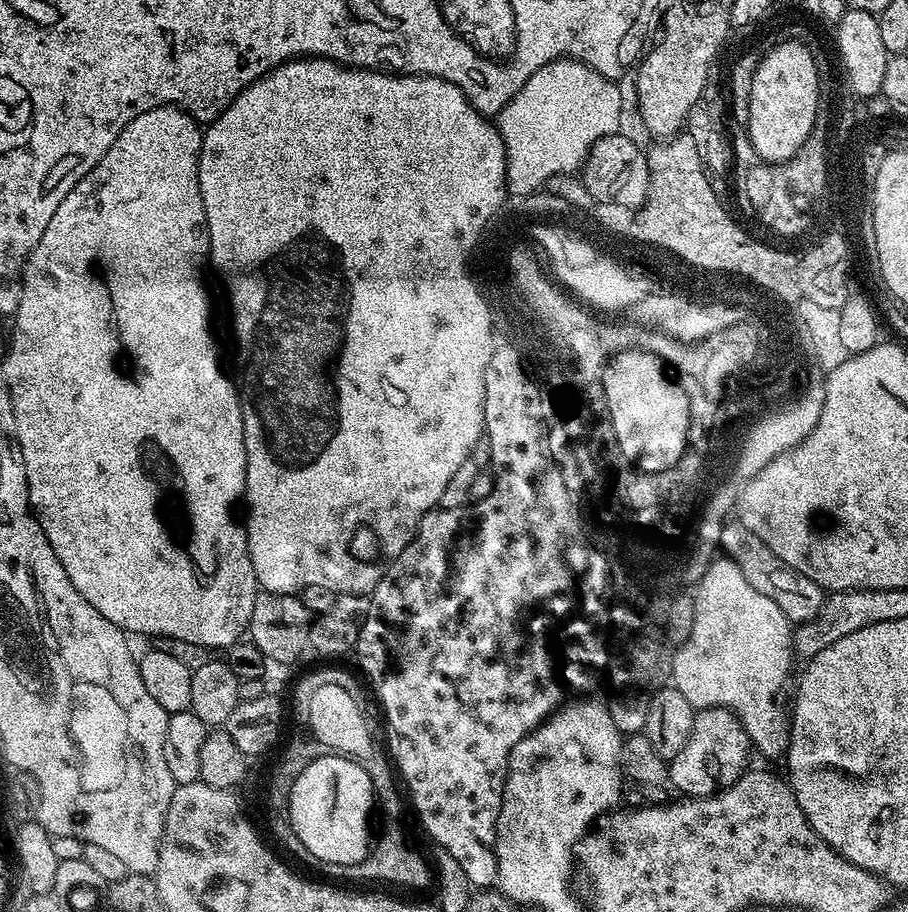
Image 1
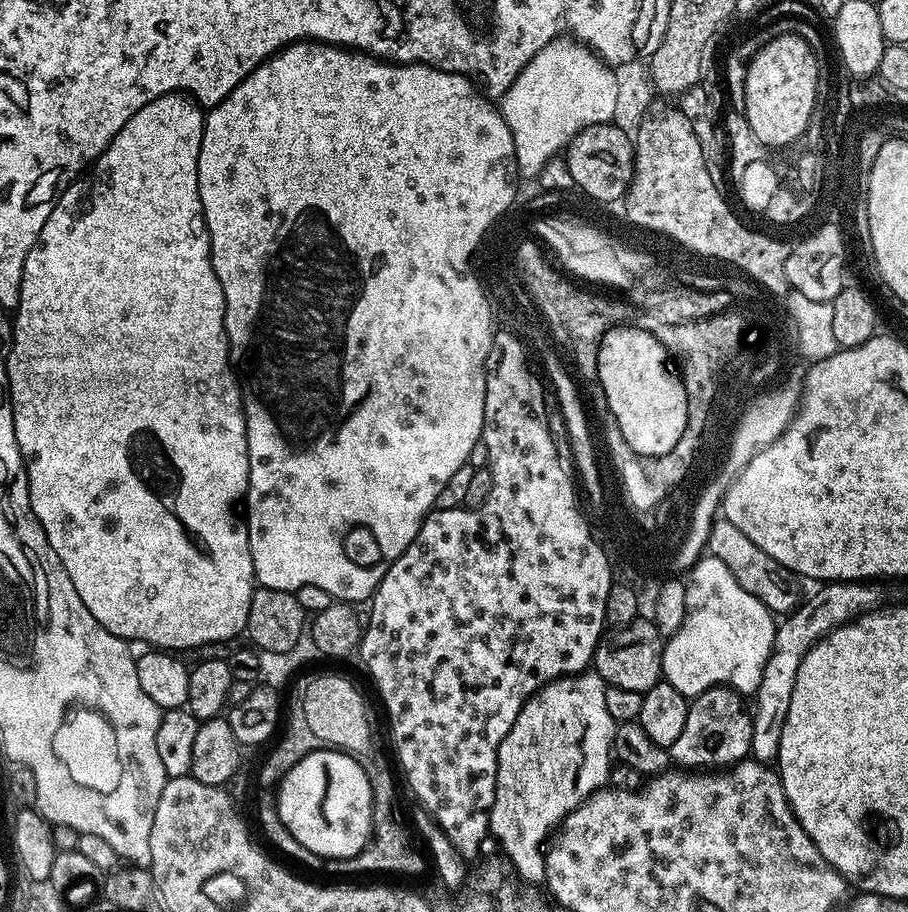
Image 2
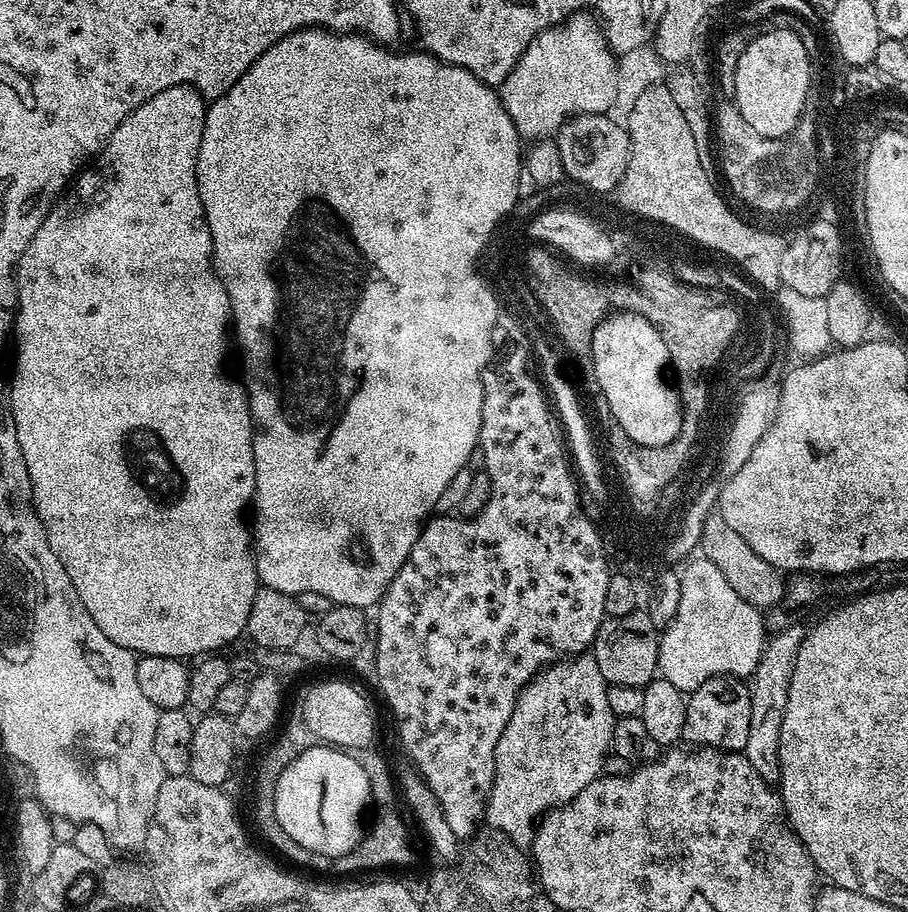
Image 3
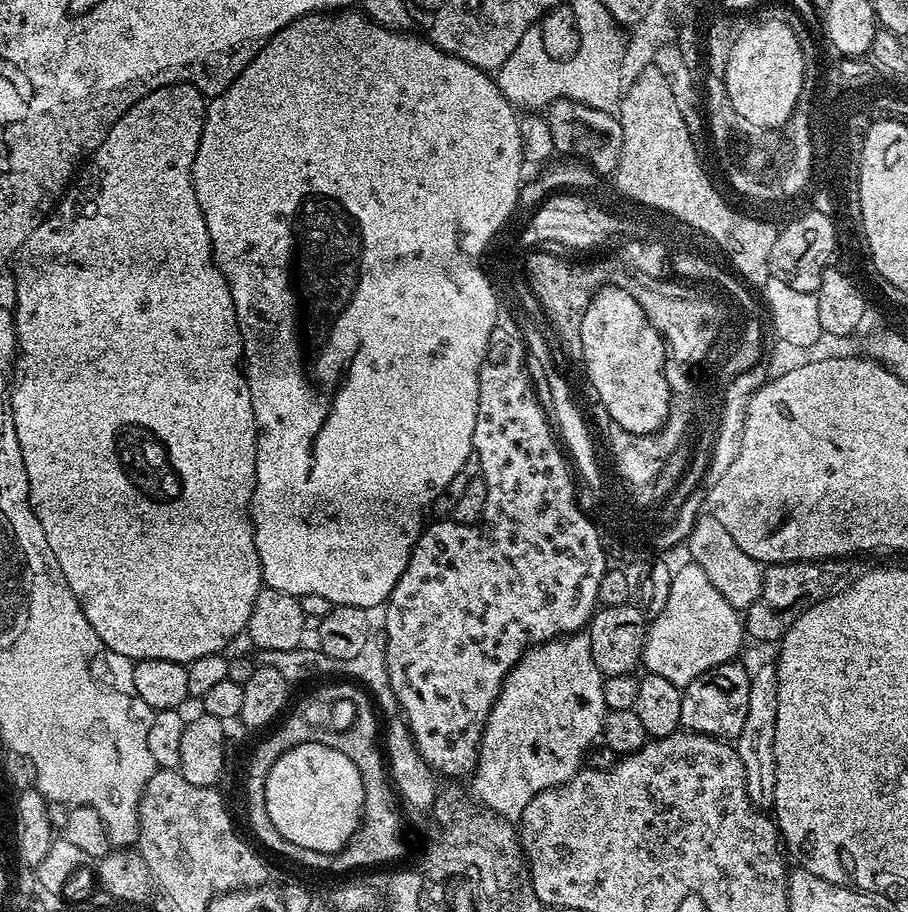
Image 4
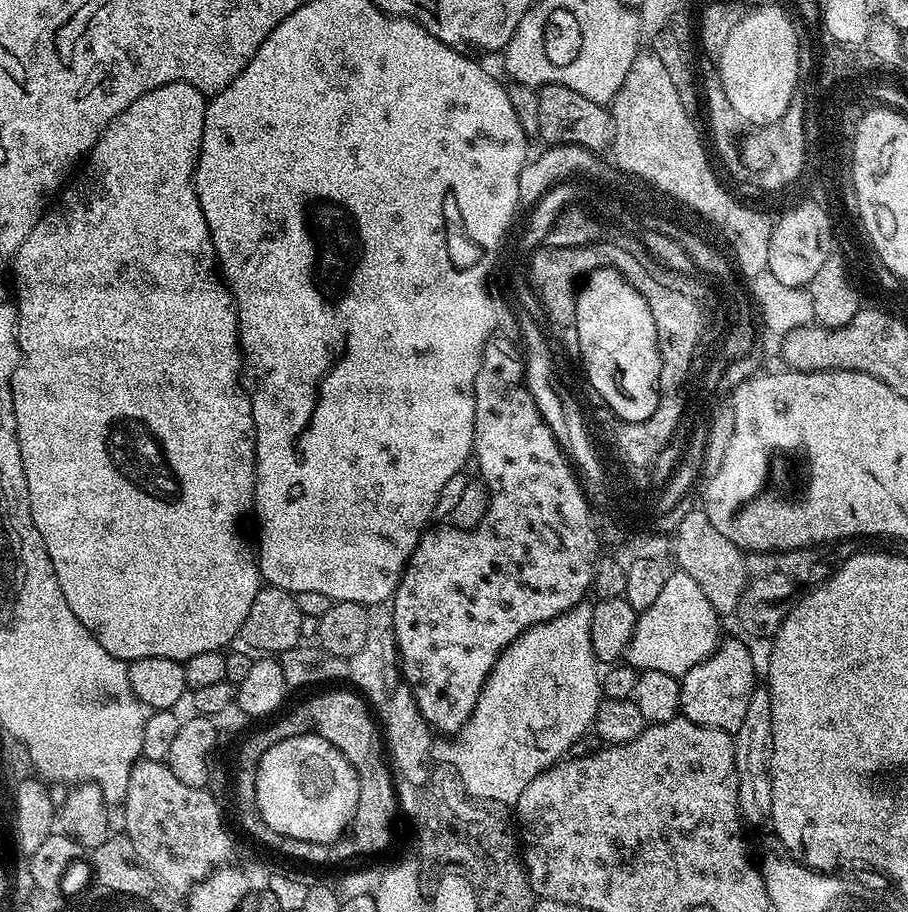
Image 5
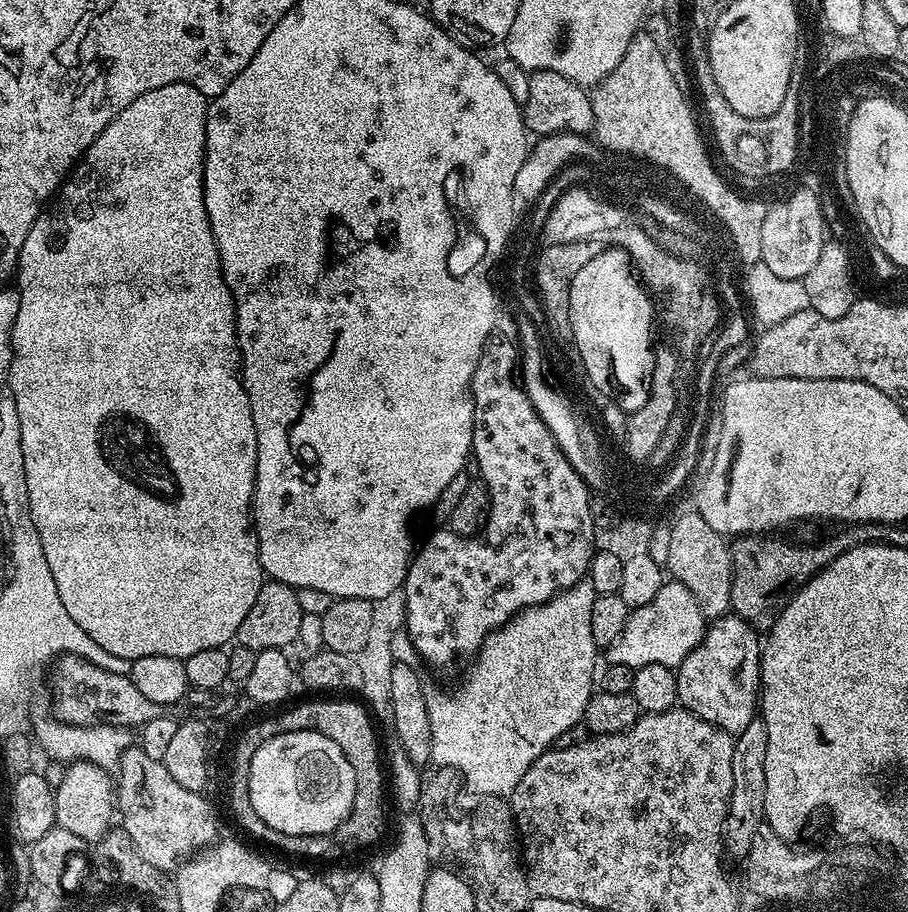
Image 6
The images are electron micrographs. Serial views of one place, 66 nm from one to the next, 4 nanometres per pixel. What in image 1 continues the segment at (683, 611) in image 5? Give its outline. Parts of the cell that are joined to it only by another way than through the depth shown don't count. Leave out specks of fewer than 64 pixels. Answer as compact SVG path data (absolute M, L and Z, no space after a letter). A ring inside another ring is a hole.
M727 558L713 559L702 578L694 585L694 627L690 630L690 638L686 638L686 642L679 645L672 652L672 675L670 677L671 687L676 688L684 697L686 702L690 702L693 708L699 710L702 708L730 708L742 722L742 726L746 730L749 740L752 741L753 749L764 756L780 756L783 757L788 750L788 730L790 727L789 717L780 709L780 691L784 688L784 683L788 680L788 675L792 672L792 659L794 653L792 651L792 633L794 625L791 620L786 618L786 614L782 614L782 610L775 602L770 602L770 598L766 598L766 594L758 594L758 590L754 590L754 586L750 586L750 582L746 582L746 578L742 575L742 570L738 570L738 566L733 560Z

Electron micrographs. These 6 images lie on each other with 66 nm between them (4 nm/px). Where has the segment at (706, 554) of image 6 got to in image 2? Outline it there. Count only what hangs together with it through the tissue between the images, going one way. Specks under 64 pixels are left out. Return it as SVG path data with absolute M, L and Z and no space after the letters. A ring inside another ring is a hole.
M723 518L714 520L706 552L707 555L719 558L730 569L730 574L738 578L738 586L758 598L773 614L787 614L800 607L801 581L789 568L782 567L778 562L774 562L774 558L758 550L758 546L754 546L754 542L750 542L750 538L746 538L746 534L742 534L742 530L734 526L734 522Z

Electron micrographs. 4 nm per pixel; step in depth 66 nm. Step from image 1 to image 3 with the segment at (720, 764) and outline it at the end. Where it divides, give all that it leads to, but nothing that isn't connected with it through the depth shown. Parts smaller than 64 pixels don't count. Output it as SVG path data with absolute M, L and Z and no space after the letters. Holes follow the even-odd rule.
M715 676L710 678L695 688L691 694L687 697L688 705L686 706L686 722L684 723L684 735L685 741L689 740L689 745L692 746L703 746L705 748L715 748L721 752L738 752L743 753L744 747L746 746L746 738L750 738L750 687L741 677L739 676Z

